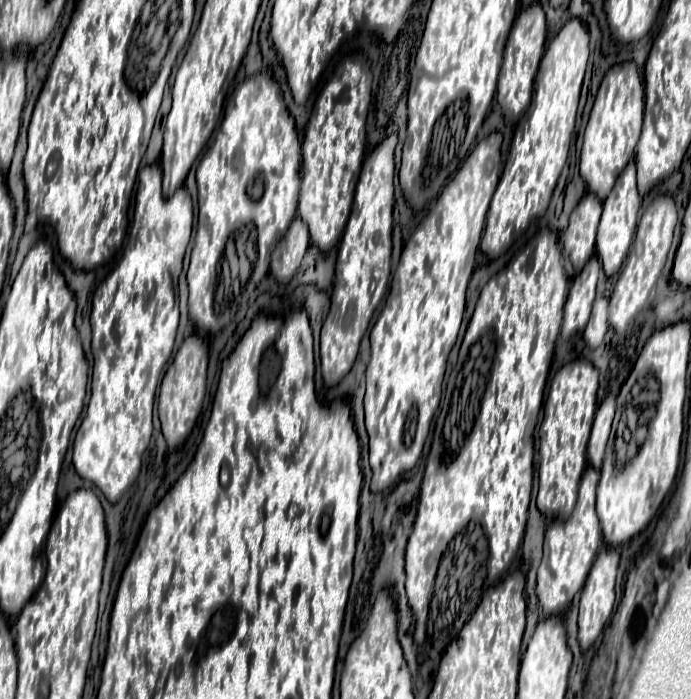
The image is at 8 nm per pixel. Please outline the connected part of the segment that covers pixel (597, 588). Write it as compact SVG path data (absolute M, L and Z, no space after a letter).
M603 549L599 551L589 577L585 581L585 587L581 591L581 605L579 605L579 645L581 649L589 649L597 637L603 633L605 623L611 617L613 611L613 603L615 603L615 575L617 575L617 567L619 567L619 553L615 549Z

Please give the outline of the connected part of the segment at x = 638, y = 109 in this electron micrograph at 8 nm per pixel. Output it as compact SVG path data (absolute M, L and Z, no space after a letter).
M633 61L615 65L607 71L601 81L595 105L591 109L591 117L585 129L585 141L581 149L579 169L581 177L587 183L587 191L595 193L601 201L611 193L619 173L625 165L635 157L635 145L641 135L643 125L643 79Z

